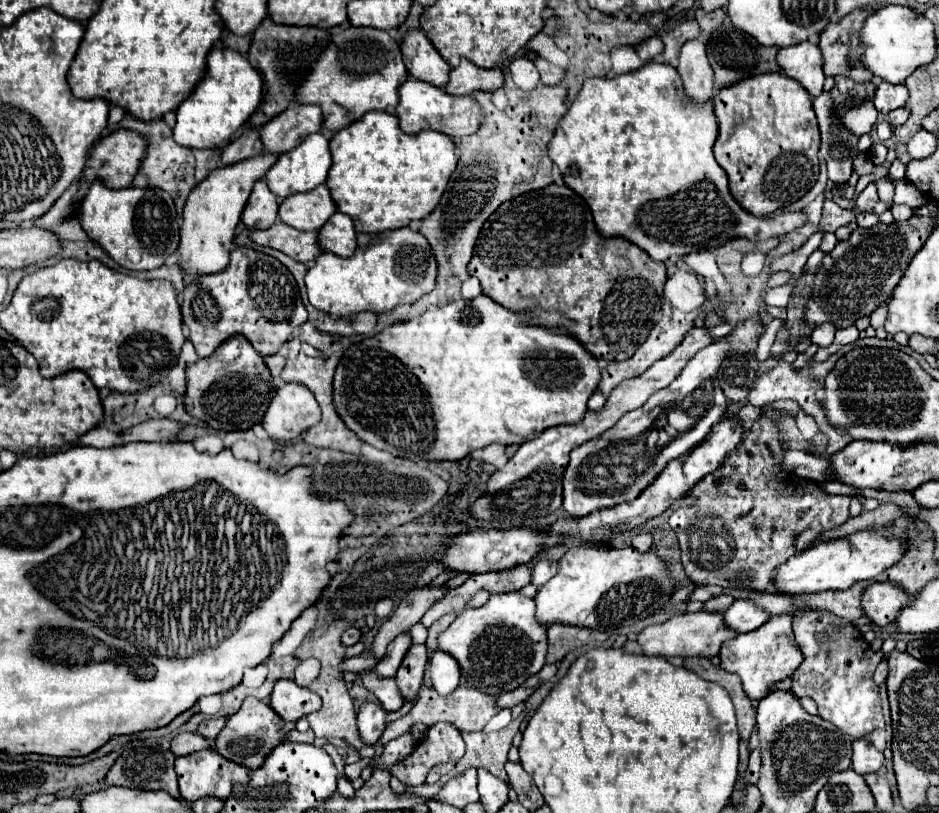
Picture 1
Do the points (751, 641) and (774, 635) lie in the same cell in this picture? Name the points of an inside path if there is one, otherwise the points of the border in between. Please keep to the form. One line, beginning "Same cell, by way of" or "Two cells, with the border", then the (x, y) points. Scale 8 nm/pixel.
Same cell, by way of (762, 640)

